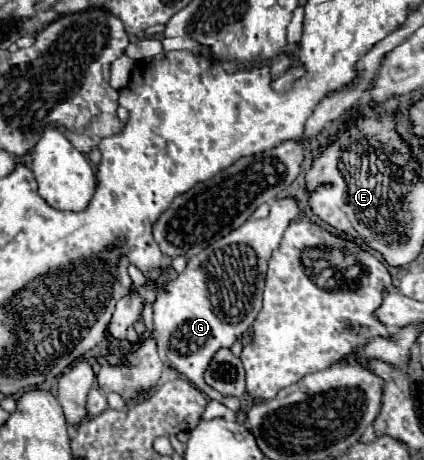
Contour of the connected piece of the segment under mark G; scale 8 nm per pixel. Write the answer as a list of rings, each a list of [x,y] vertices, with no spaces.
[[[294,198],[274,200],[268,218],[246,220],[240,228],[192,256],[186,270],[166,284],[168,292],[158,294],[154,302],[154,338],[156,344],[160,344],[160,354],[164,354],[168,364],[186,376],[198,390],[212,400],[224,402],[232,412],[240,410],[240,402],[236,398],[222,398],[212,390],[204,382],[204,370],[220,348],[230,348],[252,328],[262,306],[268,258],[272,250],[280,246],[286,226],[296,218],[300,218],[300,210]]]

